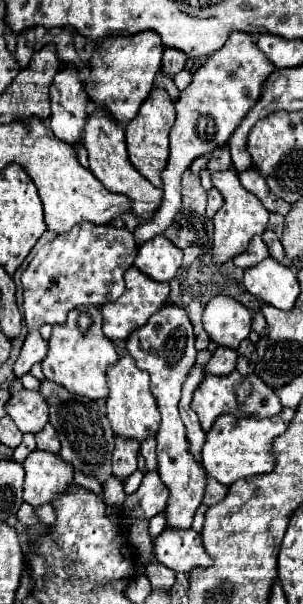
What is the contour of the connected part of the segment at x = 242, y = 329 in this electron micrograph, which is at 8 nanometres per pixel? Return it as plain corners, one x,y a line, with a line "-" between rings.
216,295
208,301
202,323
212,343
238,349
238,345
248,339
248,333
252,331
252,311
226,295

